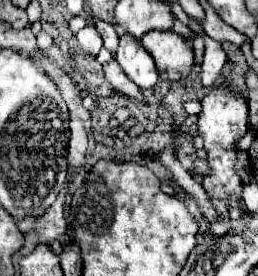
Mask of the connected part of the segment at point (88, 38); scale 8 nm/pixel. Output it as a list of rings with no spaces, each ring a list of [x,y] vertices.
[[[88,23],[82,31],[78,31],[78,33],[76,33],[76,39],[78,39],[80,49],[86,51],[86,53],[92,55],[92,57],[96,57],[96,55],[100,53],[100,49],[102,49],[102,37],[100,37],[100,33],[94,29],[92,23]]]

